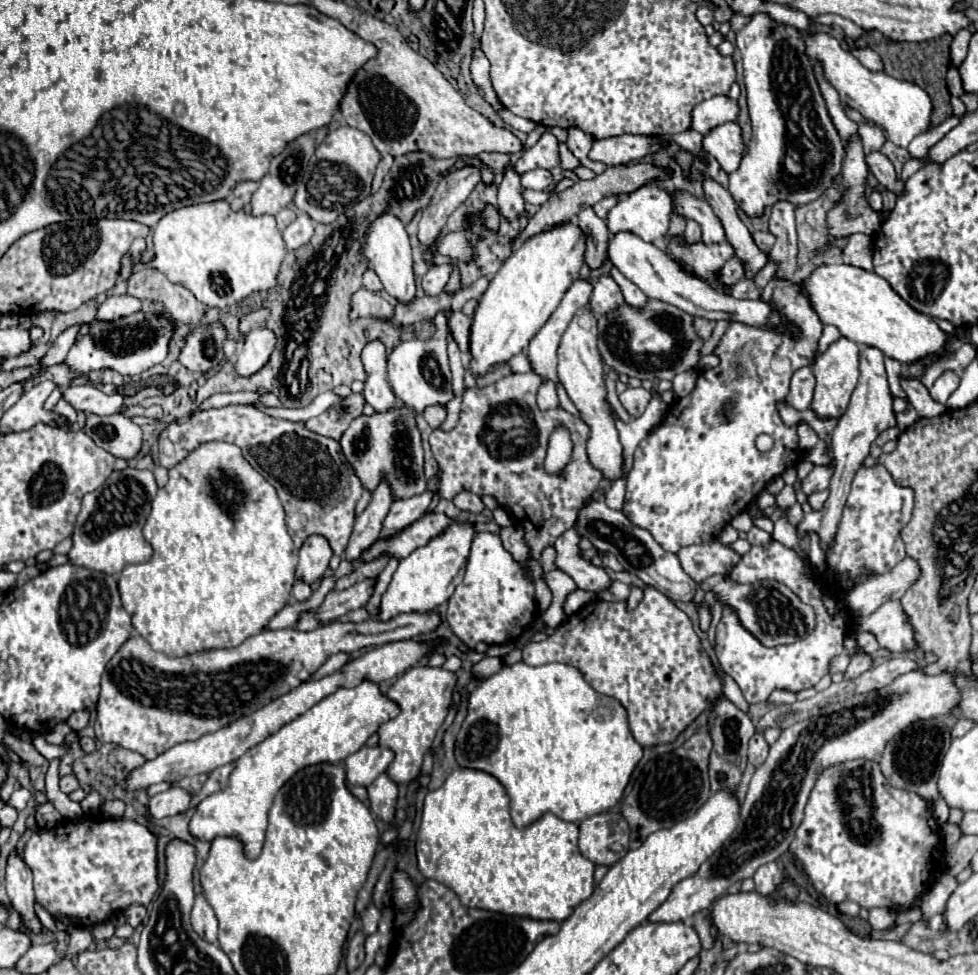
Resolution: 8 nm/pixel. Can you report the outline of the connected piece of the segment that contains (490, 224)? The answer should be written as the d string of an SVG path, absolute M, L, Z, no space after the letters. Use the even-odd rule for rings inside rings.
M487 206L487 208L481 212L481 216L483 216L483 224L485 224L489 230L497 228L497 224L499 224L499 214L497 214L495 208L489 208L489 206Z

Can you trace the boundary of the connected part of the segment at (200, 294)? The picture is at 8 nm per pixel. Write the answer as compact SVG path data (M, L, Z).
M227 200L173 210L159 220L153 232L155 258L145 266L157 268L171 282L191 290L199 302L215 308L237 304L251 292L273 288L287 252L275 216L235 212Z

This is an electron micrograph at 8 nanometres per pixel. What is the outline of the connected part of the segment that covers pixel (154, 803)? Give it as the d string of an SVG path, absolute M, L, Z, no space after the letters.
M169 788L149 800L149 816L151 818L167 818L181 814L189 808L191 796L181 788Z

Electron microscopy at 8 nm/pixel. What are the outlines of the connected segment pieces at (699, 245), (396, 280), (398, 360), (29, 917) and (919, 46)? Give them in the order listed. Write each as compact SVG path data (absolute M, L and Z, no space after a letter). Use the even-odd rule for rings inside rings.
M673 236L669 240L667 254L683 264L687 272L721 290L723 284L719 282L719 270L727 260L735 256L735 248L727 240L721 244L705 244L701 240L691 244L683 236Z
M389 212L379 214L369 224L369 228L363 236L363 246L361 246L359 254L369 262L369 266L375 270L375 274L381 278L383 288L391 296L399 298L399 302L403 302L403 304L413 300L415 278L413 278L413 268L411 268L411 246L409 246L409 236L405 232L405 226L397 216L393 216Z
M439 314L439 326L429 340L403 342L403 354L401 346L393 348L389 354L389 384L393 386L395 396L417 412L423 412L429 404L447 404L453 398L447 358L447 320L443 320L443 314Z
M13 850L9 854L7 872L5 874L7 874L5 876L7 894L9 894L9 900L11 900L13 908L21 914L23 922L33 932L39 932L41 922L39 922L39 918L35 916L35 910L33 910L33 900L35 900L35 894L33 894L33 872L25 864L23 856L17 850Z
M869 32L865 38L857 40L857 46L871 46L883 60L885 72L893 78L901 78L907 82L931 82L931 100L933 100L933 114L935 114L935 126L947 120L951 112L949 104L949 90L945 84L945 72L949 68L949 44L951 36L941 36L937 40L927 40L927 42L895 42L889 44L887 38L881 32Z

